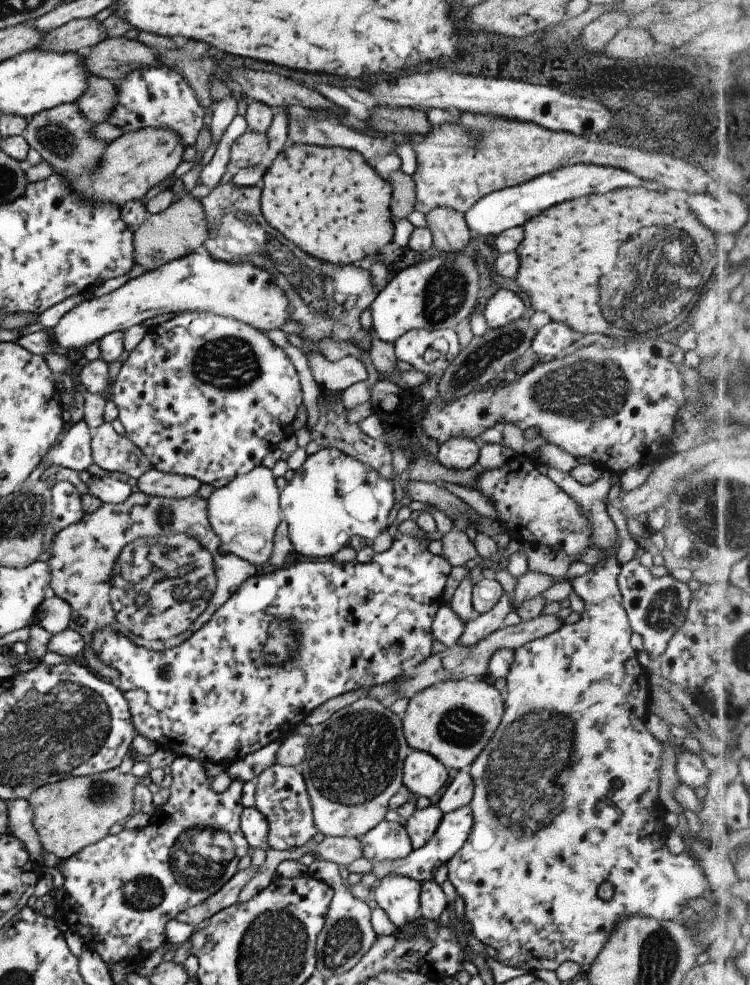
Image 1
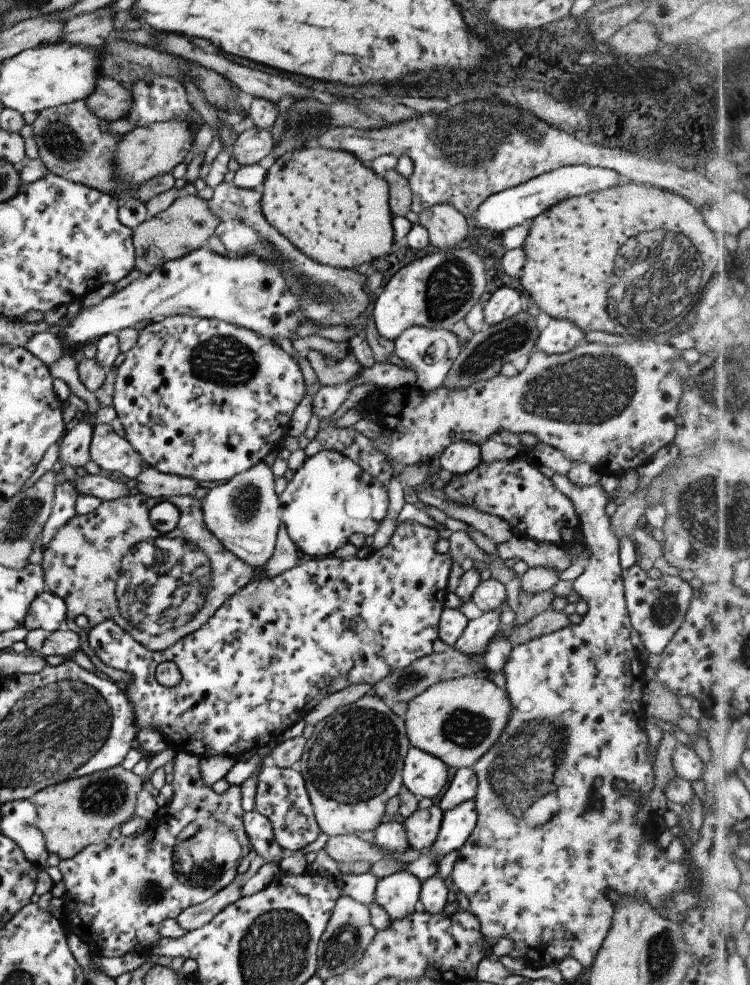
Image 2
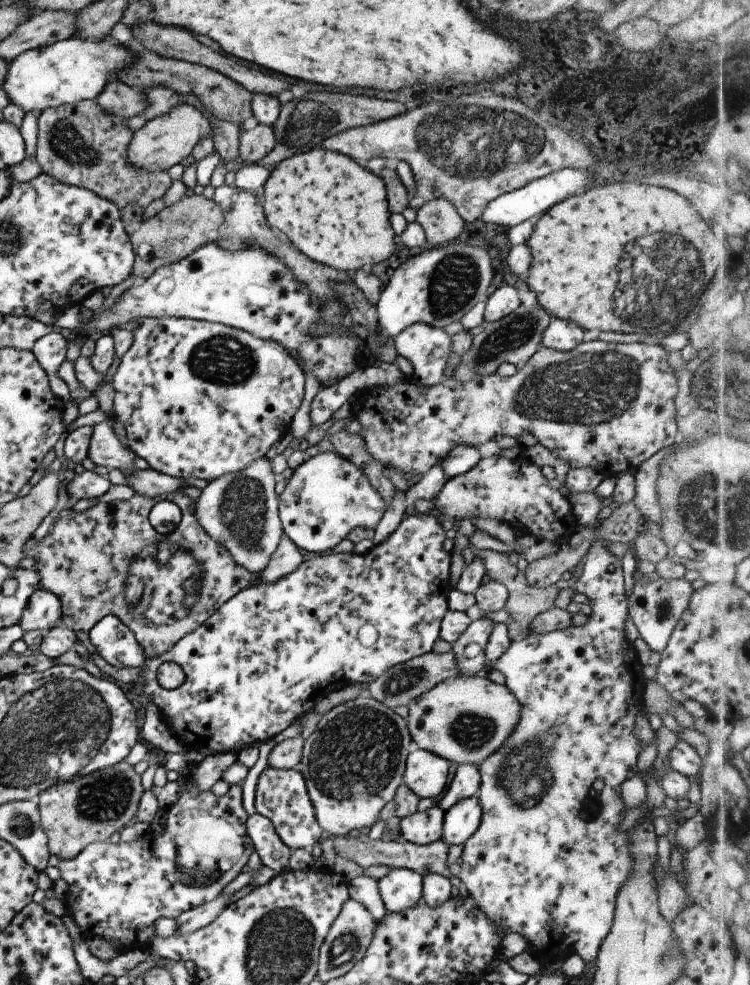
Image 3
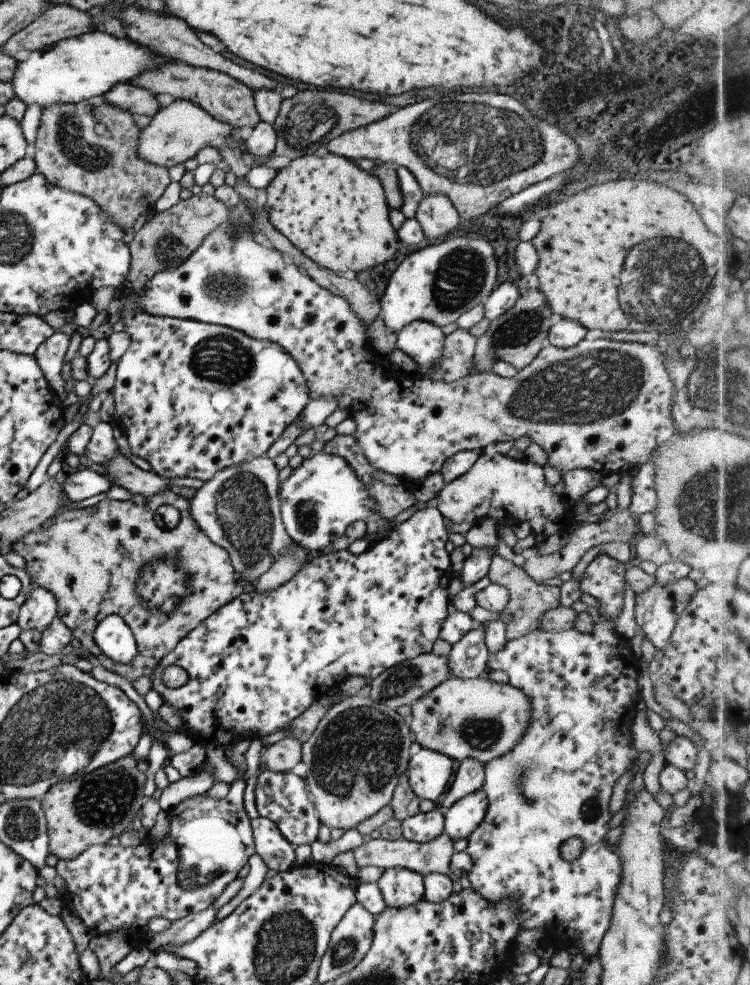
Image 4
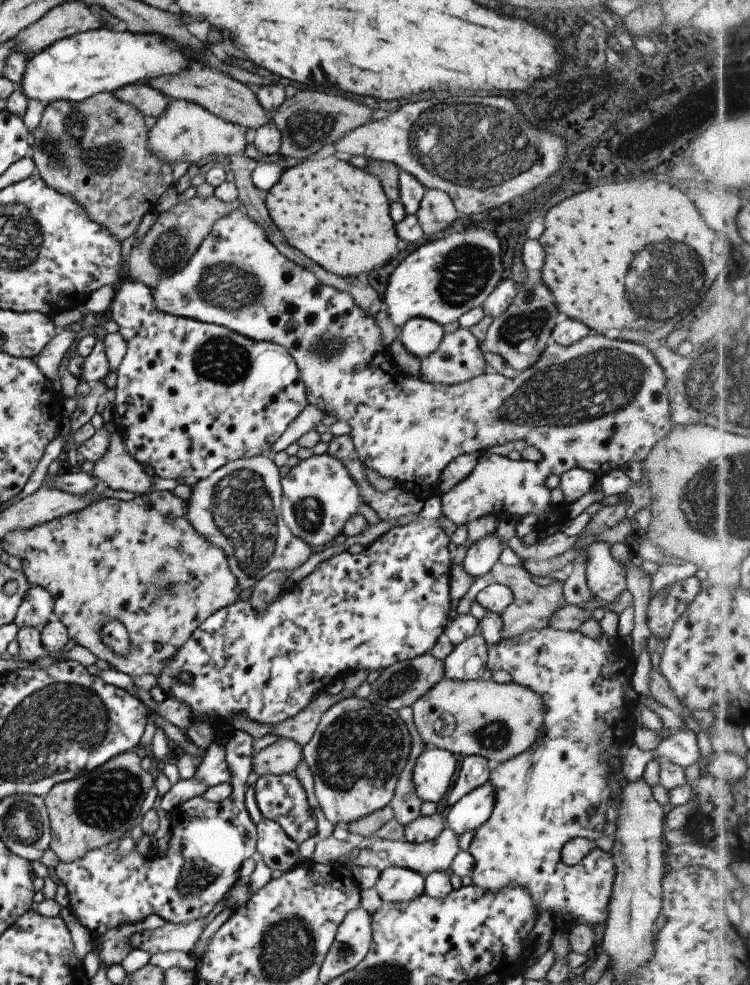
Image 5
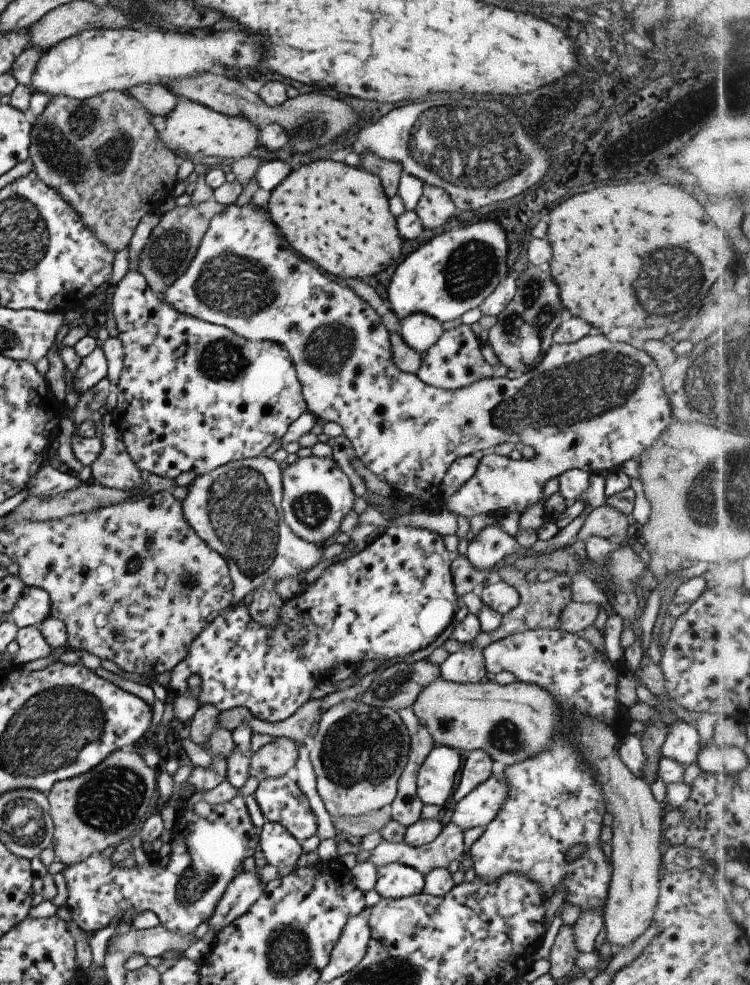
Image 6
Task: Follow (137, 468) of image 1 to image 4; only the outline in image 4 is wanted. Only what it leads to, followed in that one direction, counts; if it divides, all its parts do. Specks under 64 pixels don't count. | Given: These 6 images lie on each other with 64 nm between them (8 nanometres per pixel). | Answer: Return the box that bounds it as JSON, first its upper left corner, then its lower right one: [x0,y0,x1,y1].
[83,420,119,465]

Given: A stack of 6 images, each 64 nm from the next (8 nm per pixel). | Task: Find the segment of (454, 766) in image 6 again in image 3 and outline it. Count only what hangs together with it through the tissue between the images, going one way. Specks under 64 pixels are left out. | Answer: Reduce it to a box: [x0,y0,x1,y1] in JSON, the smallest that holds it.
[402,747,449,798]

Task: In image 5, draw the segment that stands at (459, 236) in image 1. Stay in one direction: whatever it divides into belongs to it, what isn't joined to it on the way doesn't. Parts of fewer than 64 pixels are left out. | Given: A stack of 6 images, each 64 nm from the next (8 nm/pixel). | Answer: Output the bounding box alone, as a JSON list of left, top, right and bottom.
[414,189,459,238]

